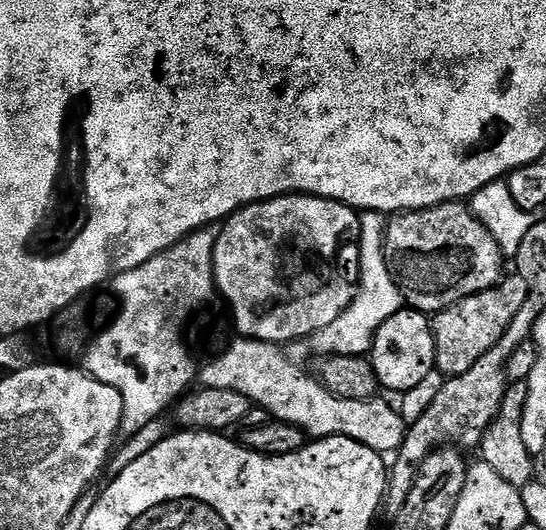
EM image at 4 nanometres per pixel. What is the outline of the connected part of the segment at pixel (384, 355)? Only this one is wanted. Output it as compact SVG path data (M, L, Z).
M402 309L395 312L378 330L373 338L371 350L373 372L377 374L377 382L385 390L391 389L396 393L404 393L419 385L424 378L432 376L437 366L437 350L430 316L423 311Z

